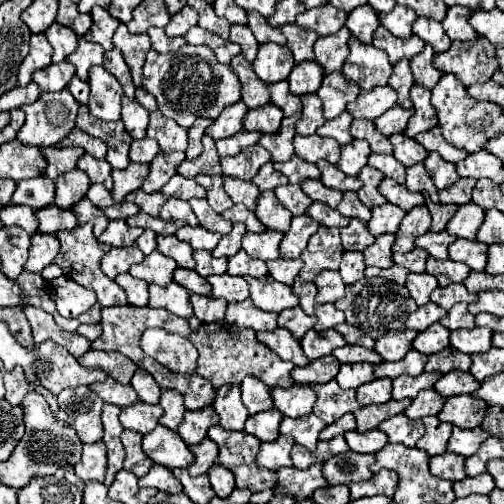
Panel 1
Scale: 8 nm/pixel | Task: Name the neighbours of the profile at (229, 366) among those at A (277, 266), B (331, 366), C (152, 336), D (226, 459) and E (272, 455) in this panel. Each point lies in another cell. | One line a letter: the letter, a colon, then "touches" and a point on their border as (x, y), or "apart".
A: apart
B: touches (291, 376)
C: touches (197, 353)
D: apart
E: apart

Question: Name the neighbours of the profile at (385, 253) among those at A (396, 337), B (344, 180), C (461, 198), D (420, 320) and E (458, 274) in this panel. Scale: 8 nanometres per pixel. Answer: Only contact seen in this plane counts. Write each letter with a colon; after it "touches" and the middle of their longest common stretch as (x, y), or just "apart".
A: apart
B: apart
C: apart
D: apart
E: apart

